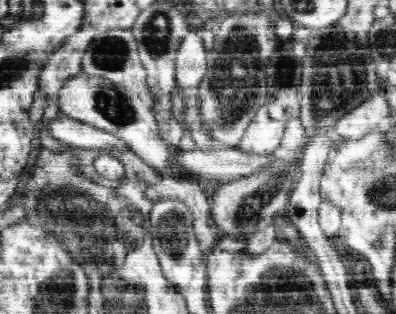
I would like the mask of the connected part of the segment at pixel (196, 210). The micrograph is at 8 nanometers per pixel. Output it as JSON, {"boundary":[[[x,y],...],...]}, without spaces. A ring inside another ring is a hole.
{"boundary":[[[174,178],[159,179],[156,183],[149,185],[145,190],[145,197],[155,200],[170,198],[184,202],[193,216],[193,228],[195,238],[198,240],[202,253],[209,254],[218,241],[211,233],[209,217],[211,216],[209,196],[203,187],[203,181],[177,181]]]}

